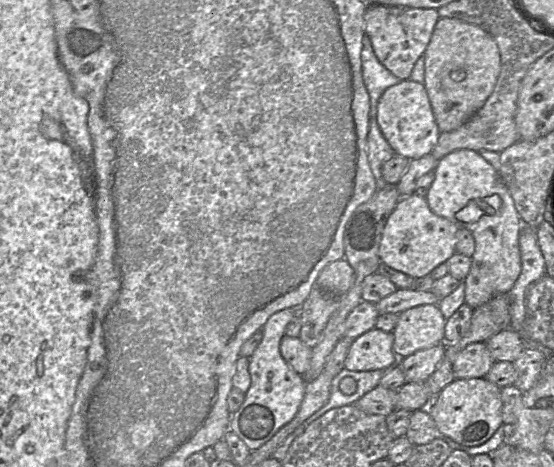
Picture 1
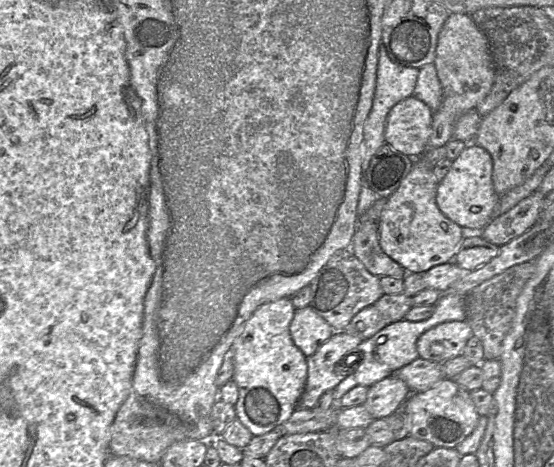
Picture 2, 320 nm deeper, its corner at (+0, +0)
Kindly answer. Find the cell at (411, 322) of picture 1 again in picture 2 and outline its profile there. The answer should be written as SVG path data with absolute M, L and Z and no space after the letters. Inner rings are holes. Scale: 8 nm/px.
M466 320L438 324L417 339L418 357L441 364L462 354L467 341L473 335Z

